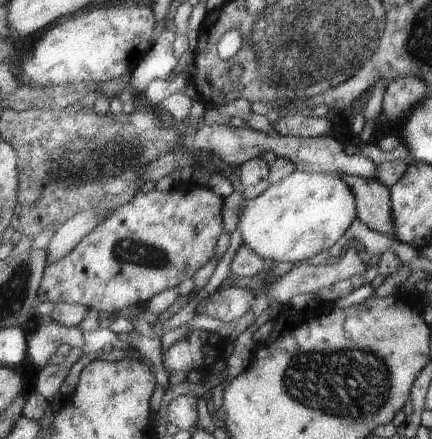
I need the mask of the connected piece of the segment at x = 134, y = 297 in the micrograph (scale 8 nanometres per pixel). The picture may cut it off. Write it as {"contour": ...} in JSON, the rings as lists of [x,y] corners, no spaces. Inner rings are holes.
{"contour":[[[177,187],[170,189],[169,191],[158,191],[153,189],[146,193],[138,193],[138,195],[126,205],[111,211],[106,219],[90,233],[86,235],[82,241],[78,244],[78,247],[74,248],[62,261],[58,263],[52,263],[50,267],[45,267],[45,274],[42,278],[40,289],[38,291],[39,302],[58,303],[60,301],[66,301],[68,303],[80,303],[89,309],[96,309],[96,311],[122,311],[126,307],[130,307],[132,303],[137,305],[146,305],[152,297],[156,297],[158,293],[166,291],[166,289],[172,289],[172,287],[178,287],[182,285],[186,279],[192,279],[199,269],[202,269],[206,263],[212,261],[214,255],[217,252],[218,242],[221,240],[221,235],[224,233],[224,219],[222,219],[222,209],[224,209],[224,198],[220,195],[216,195],[212,189],[207,187]]]}

